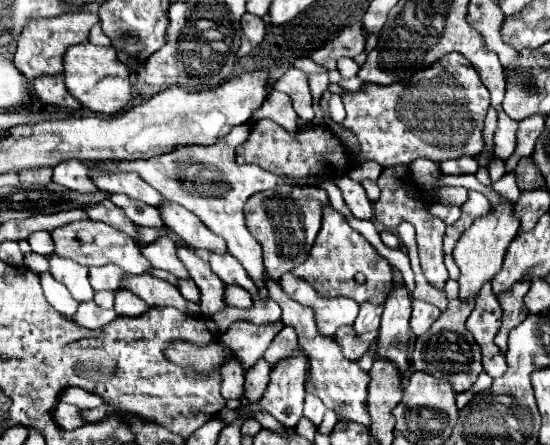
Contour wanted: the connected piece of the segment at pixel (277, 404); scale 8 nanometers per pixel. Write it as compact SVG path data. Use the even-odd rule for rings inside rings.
M297 348L291 360L275 364L275 368L269 374L271 380L265 388L265 394L259 400L259 406L287 428L295 428L295 424L303 416L305 370L307 370L305 352Z

